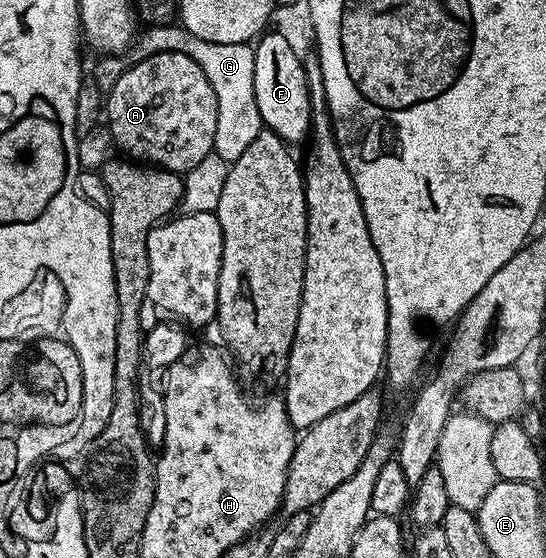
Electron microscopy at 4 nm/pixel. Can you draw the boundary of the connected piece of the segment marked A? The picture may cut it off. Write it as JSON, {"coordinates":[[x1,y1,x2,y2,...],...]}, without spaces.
{"coordinates":[[159,53,131,66,103,104,109,132,130,161,184,174,214,151,216,98,203,70,186,53]]}

